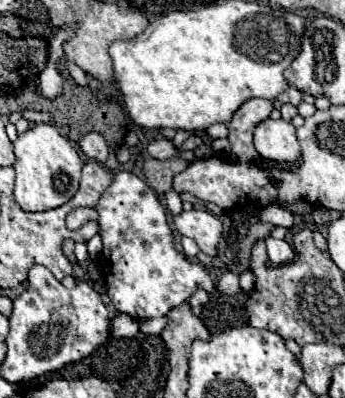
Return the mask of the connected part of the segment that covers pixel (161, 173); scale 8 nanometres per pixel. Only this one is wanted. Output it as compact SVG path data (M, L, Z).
M147 159L143 163L143 171L147 177L147 183L157 191L157 193L165 193L171 189L173 185L173 177L183 171L187 167L187 161L183 159L167 159L167 161L159 161L159 159Z

